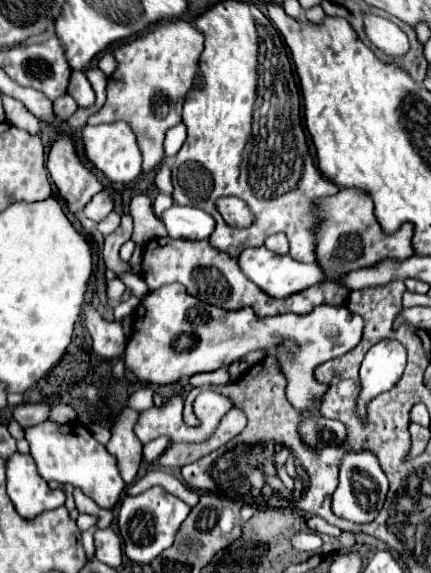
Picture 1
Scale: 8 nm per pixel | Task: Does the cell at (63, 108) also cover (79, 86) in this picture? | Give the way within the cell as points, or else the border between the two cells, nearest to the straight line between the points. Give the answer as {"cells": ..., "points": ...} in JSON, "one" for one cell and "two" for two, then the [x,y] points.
{"cells":"two","points":[[67,93],[76,101],[76,104],[78,104],[79,107]]}

